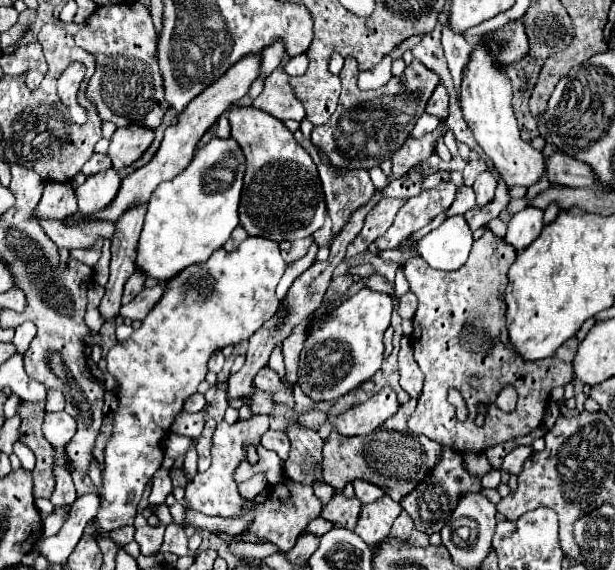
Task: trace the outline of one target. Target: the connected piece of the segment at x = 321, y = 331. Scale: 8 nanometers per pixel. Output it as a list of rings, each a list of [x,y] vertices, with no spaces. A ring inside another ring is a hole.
[[[361,288],[355,296],[335,308],[329,318],[311,332],[301,350],[297,386],[313,402],[335,402],[339,396],[355,390],[361,382],[369,380],[383,362],[383,332],[389,326],[393,298],[389,294],[371,292]]]

